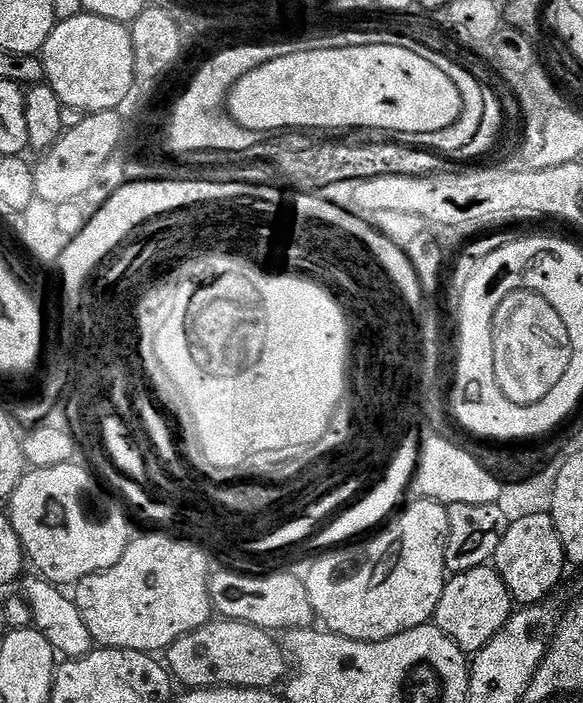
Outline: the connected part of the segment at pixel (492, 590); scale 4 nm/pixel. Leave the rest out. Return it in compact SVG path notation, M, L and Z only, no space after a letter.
M485 566L455 573L445 583L442 598L436 607L434 623L446 633L465 654L475 654L506 626L512 617L514 601L510 590L506 590L506 582L496 573L495 567Z

